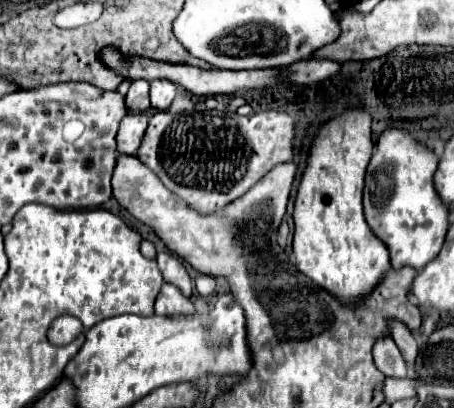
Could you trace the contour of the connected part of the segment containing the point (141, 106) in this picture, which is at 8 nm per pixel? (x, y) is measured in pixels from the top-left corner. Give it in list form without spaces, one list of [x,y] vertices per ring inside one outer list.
[[[143,79],[131,81],[129,93],[127,93],[127,107],[135,113],[135,111],[147,111],[149,105],[149,83]]]

